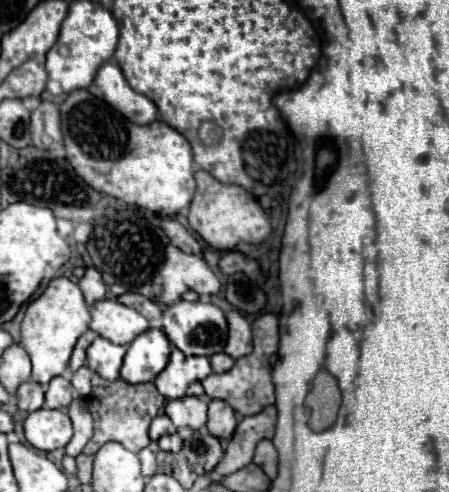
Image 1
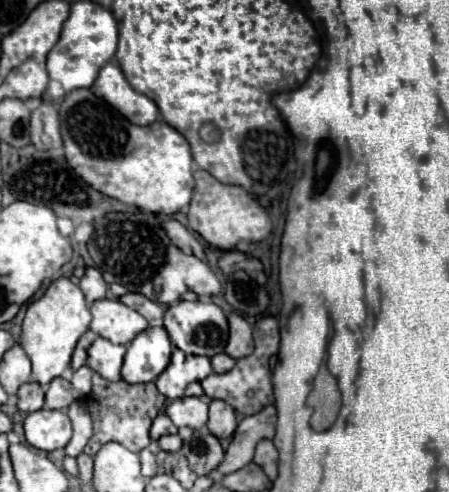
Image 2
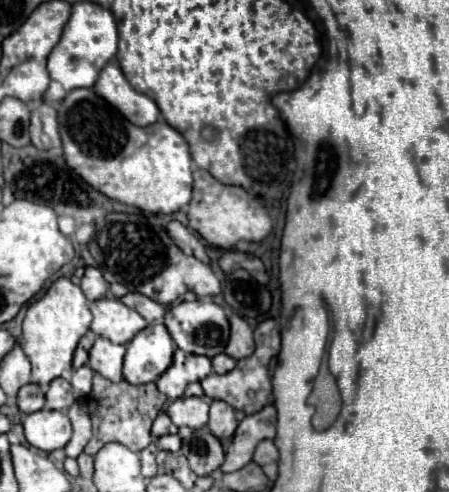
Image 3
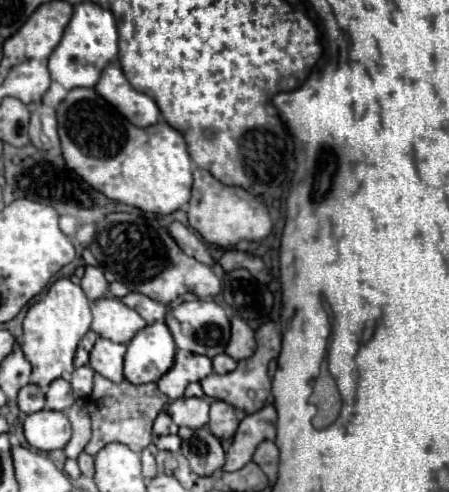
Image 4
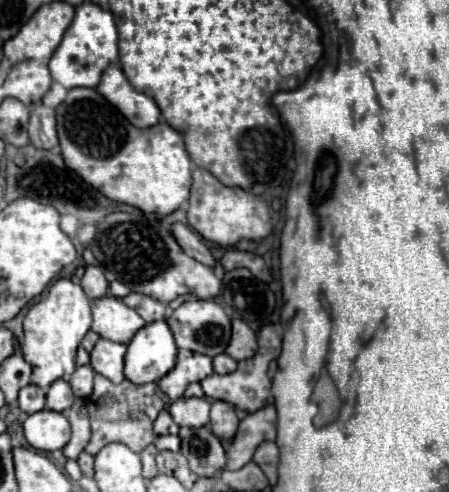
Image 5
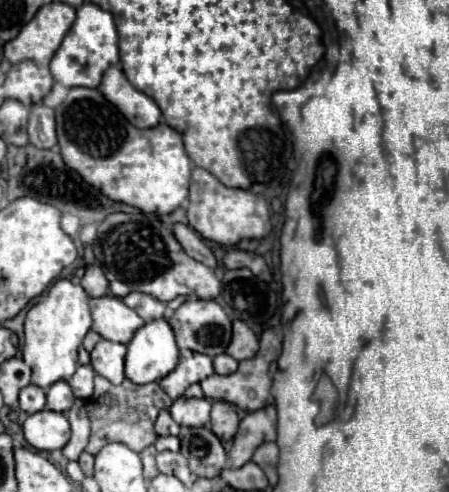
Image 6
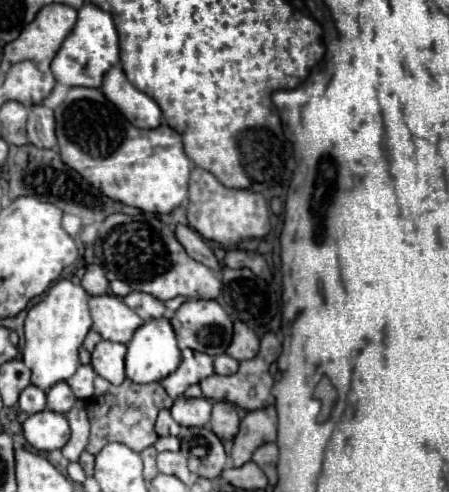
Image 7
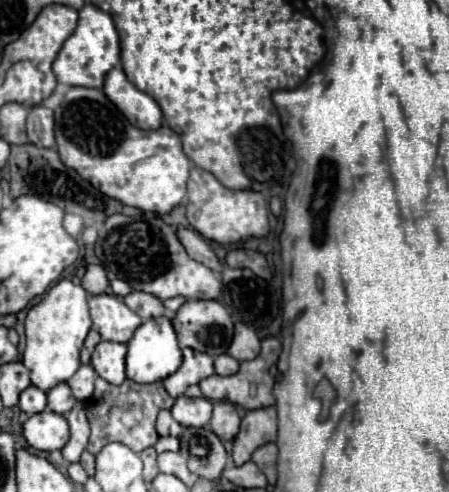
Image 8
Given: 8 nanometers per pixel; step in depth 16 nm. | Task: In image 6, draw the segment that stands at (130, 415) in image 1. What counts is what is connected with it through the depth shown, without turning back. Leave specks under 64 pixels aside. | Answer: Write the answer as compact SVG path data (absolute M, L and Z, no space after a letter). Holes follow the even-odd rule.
M96 376L94 394L90 396L90 400L86 400L86 404L88 404L88 408L86 408L88 418L92 424L92 436L86 446L86 452L98 454L104 448L104 444L110 444L110 442L122 442L130 450L142 452L144 448L148 448L150 444L156 442L156 438L158 438L154 432L156 416L162 408L172 406L172 398L160 388L158 382L140 386L130 380L124 380L120 386L114 386L106 378Z

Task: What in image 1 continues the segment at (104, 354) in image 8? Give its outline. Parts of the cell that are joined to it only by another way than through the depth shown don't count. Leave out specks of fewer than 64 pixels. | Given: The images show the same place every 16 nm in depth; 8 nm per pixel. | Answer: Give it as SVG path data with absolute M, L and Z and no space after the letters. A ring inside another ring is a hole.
M98 336L92 342L92 348L88 348L86 366L98 372L106 380L120 380L120 368L122 368L124 354L126 354L124 346L112 344L110 340Z

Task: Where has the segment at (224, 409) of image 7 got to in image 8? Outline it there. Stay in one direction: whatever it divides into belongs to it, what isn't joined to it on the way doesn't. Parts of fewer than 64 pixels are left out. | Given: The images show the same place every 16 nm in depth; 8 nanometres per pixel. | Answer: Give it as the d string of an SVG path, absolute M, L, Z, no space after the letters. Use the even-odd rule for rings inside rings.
M216 402L210 428L220 440L232 440L240 430L240 414L236 412L236 406L232 402Z

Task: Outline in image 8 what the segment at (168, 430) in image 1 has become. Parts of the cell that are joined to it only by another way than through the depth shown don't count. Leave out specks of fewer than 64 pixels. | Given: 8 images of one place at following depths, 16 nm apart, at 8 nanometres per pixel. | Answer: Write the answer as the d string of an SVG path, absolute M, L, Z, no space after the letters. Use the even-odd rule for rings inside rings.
M162 410L158 414L158 422L156 422L156 430L160 436L180 436L182 426L172 418L170 410Z

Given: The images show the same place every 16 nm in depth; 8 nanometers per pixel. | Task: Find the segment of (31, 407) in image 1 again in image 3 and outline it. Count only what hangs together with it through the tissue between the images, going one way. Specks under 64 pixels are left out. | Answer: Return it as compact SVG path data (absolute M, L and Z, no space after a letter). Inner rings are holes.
M26 384L18 392L18 408L26 414L38 412L44 408L44 388L38 384Z

